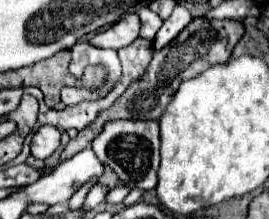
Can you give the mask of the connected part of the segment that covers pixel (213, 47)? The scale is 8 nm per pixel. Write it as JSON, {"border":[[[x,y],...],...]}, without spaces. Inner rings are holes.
{"border":[[[194,18],[190,22],[190,26],[186,30],[182,30],[182,36],[178,36],[178,40],[174,40],[174,44],[170,44],[170,48],[162,48],[162,52],[154,54],[146,74],[140,80],[136,80],[134,84],[130,84],[126,88],[126,92],[112,104],[112,108],[102,110],[92,124],[88,124],[84,130],[80,130],[78,136],[66,144],[60,160],[72,158],[80,150],[84,150],[90,144],[90,140],[98,134],[98,128],[102,128],[102,124],[106,120],[118,120],[118,118],[158,120],[162,116],[162,112],[166,110],[166,106],[170,104],[170,100],[174,98],[176,90],[180,88],[180,82],[196,78],[198,74],[202,74],[206,68],[210,68],[214,64],[226,64],[240,38],[242,38],[242,22],[234,22],[234,20],[206,22],[204,18]]]}

